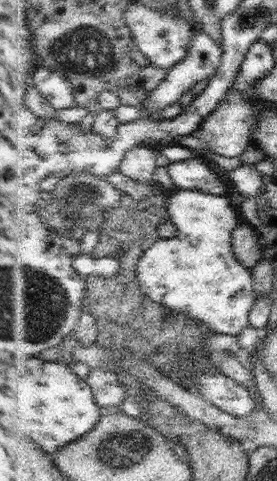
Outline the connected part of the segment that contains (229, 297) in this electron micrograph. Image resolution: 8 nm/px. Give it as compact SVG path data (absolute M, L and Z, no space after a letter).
M183 189L171 193L169 207L172 220L177 225L176 237L157 241L138 262L137 279L141 282L142 290L151 298L151 302L165 304L179 314L203 321L218 333L241 335L252 325L252 311L259 297L254 273L238 258L232 242L235 231L244 221L240 208L224 195Z

